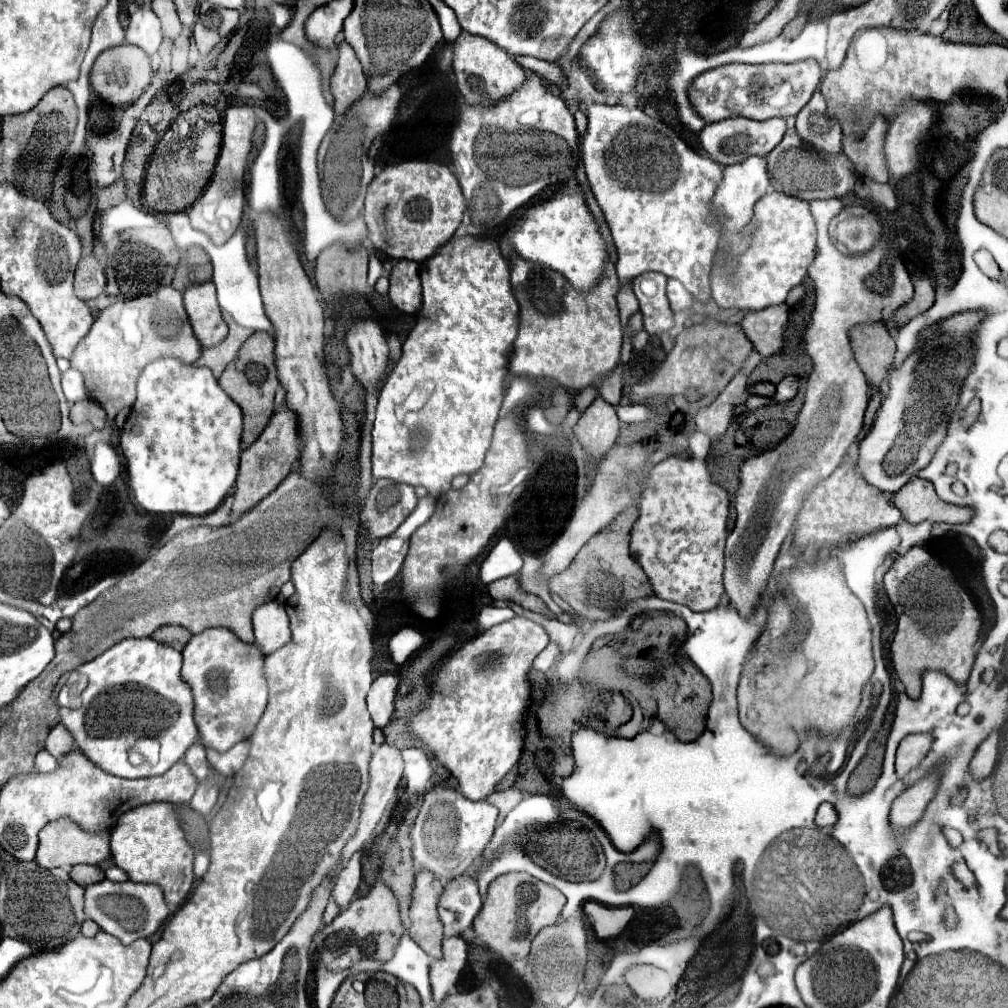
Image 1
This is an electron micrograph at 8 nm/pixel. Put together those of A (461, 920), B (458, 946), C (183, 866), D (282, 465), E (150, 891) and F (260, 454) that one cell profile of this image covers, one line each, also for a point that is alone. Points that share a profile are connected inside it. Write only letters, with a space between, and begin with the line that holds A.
A
B
C
D F
E

